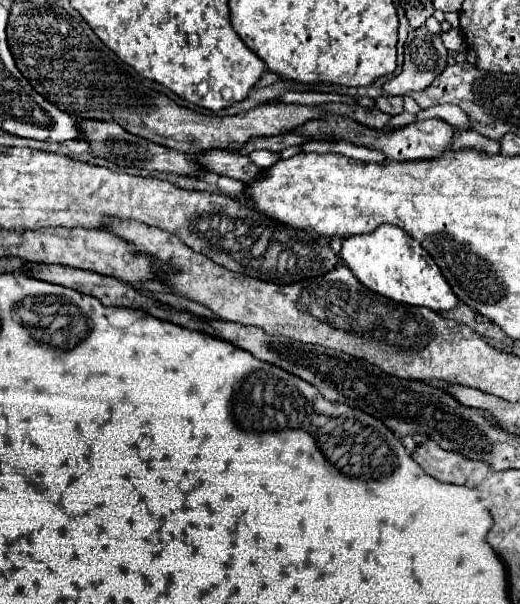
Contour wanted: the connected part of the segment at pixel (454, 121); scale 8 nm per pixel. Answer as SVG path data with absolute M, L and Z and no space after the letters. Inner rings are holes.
M436 105L436 107L424 109L418 113L418 119L442 119L442 121L450 123L452 127L456 127L458 131L470 127L466 113L456 105Z

